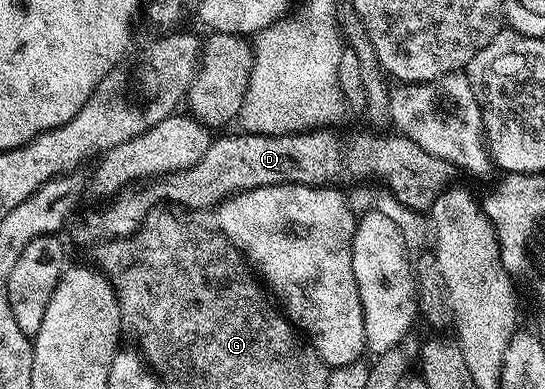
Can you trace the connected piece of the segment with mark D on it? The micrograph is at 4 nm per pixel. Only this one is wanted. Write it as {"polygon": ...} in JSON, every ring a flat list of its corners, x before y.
{"polygon":[[327,127,292,135,238,131,236,135,217,136,196,165,150,179,143,184,144,193,136,191,132,185,123,187,106,207,90,210,78,235,82,240,94,240,94,243,132,236,150,214,149,208,144,207,146,201,152,209,168,201,194,211,213,210,231,195,278,184,327,187,339,184,338,181,360,183,383,178,385,190,406,208,421,213,429,210,436,191,449,184,450,165,444,159,427,153,426,149,404,135,367,130,338,133,338,130]]}

